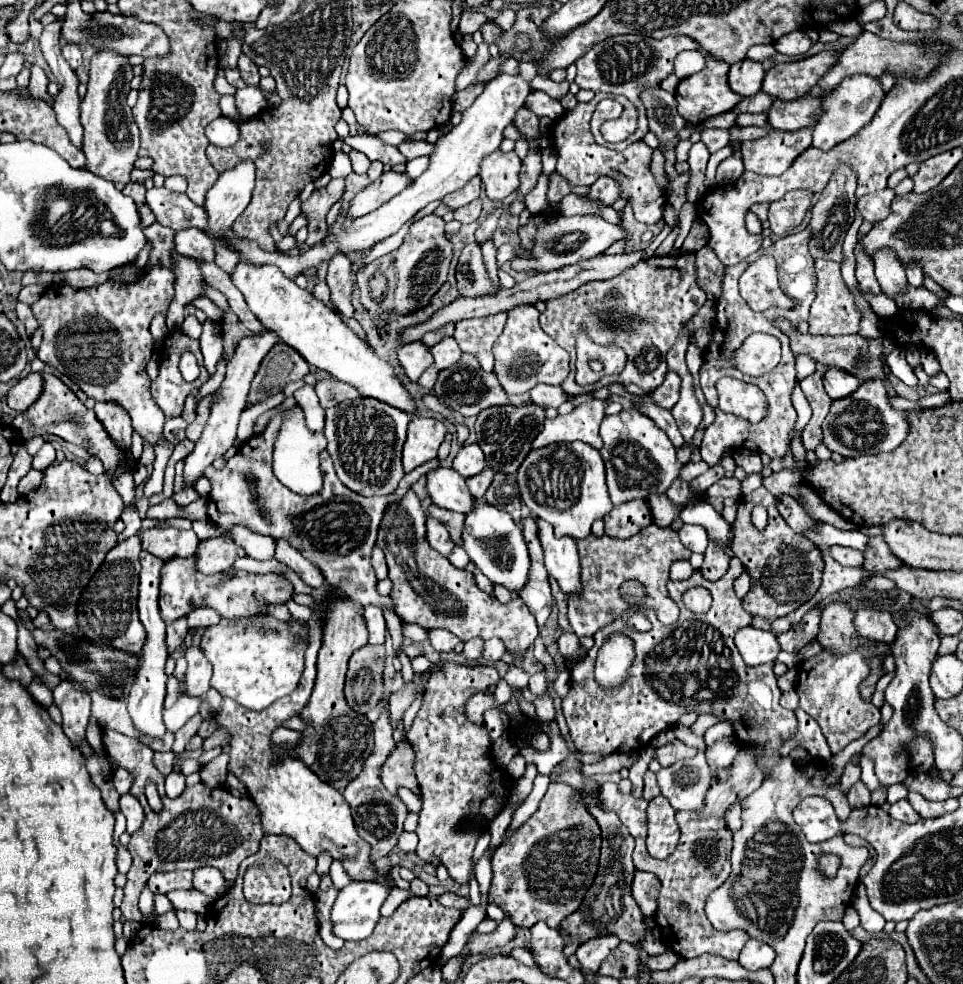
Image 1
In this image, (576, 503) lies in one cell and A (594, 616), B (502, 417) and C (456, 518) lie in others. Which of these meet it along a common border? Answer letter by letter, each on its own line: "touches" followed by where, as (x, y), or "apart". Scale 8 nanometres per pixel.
A: touches (582, 537)
B: touches (522, 461)
C: apart

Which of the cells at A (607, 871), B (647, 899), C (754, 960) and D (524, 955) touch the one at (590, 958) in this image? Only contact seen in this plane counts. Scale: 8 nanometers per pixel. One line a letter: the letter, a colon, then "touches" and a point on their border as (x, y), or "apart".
A: touches (595, 936)
B: apart
C: apart
D: apart

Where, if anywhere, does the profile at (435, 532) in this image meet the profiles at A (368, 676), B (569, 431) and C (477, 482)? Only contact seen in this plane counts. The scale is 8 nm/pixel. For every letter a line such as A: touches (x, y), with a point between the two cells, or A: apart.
A: apart
B: apart
C: apart

